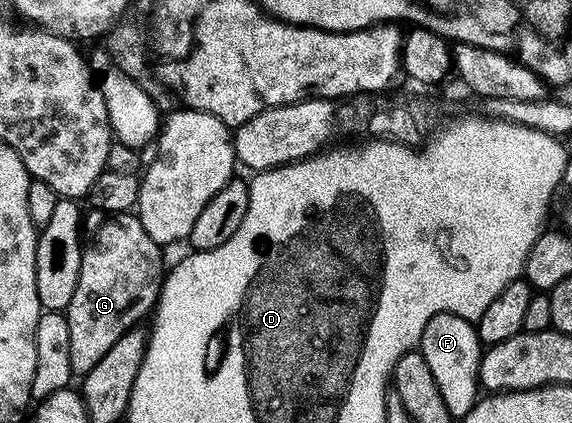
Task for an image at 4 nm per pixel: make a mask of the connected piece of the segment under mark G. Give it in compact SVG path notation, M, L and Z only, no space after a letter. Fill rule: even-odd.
M116 214L105 220L108 221L97 230L92 245L89 248L87 245L81 251L78 286L66 309L70 326L70 366L76 374L94 370L94 366L102 362L102 354L106 354L106 350L110 350L110 346L114 346L122 334L137 327L148 311L148 315L153 311L166 275L161 245L150 238L136 214Z

